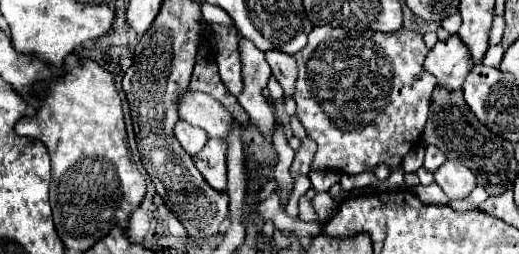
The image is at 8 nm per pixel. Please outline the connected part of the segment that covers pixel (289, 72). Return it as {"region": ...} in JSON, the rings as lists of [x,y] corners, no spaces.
{"region":[[[270,50],[270,52],[266,52],[266,60],[272,68],[272,74],[278,78],[280,86],[284,88],[284,96],[292,96],[294,84],[298,78],[298,68],[296,68],[294,56],[288,56],[280,50]]]}

